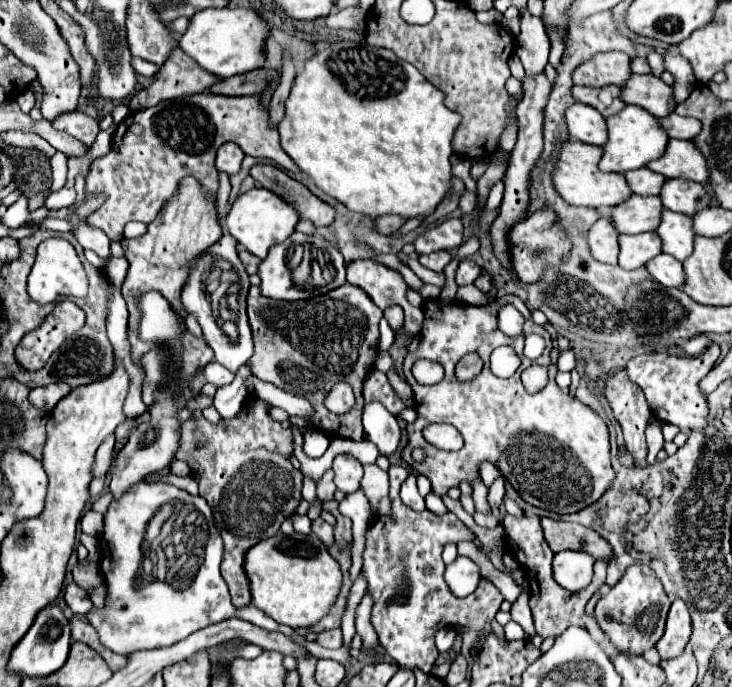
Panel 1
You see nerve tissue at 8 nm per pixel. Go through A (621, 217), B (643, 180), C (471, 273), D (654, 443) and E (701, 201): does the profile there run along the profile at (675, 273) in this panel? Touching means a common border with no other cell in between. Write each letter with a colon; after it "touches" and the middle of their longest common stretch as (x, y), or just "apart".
A: apart
B: apart
C: apart
D: apart
E: apart

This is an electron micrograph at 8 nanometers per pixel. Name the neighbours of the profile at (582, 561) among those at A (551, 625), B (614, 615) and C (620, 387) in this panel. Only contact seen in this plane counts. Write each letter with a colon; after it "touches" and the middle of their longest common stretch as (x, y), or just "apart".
A: touches (562, 586)
B: apart
C: apart

